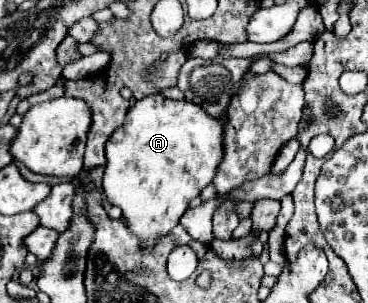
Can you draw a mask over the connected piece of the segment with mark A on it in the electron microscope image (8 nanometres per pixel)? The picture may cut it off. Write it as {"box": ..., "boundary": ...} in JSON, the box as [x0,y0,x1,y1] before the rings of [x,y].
{"box":[102,95,222,249],"boundary":[[[148,95],[128,109],[124,125],[116,129],[106,143],[108,163],[102,189],[106,199],[122,209],[122,219],[126,227],[142,241],[140,247],[148,249],[180,223],[180,217],[188,209],[190,201],[198,197],[200,191],[214,179],[220,157],[222,125],[218,119],[206,115],[204,109],[190,101],[172,101],[164,95]]]}

